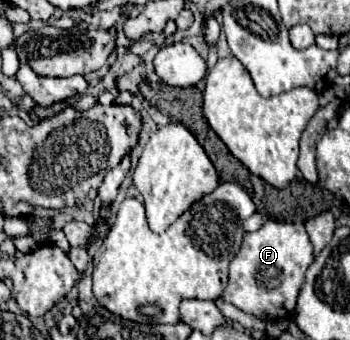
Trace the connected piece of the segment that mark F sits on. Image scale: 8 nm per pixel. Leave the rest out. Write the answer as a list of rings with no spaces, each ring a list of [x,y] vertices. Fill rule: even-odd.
[[[267,220],[257,232],[245,234],[239,252],[231,260],[229,282],[221,298],[245,314],[253,314],[265,322],[289,318],[295,310],[305,270],[313,258],[313,244],[301,222]]]

